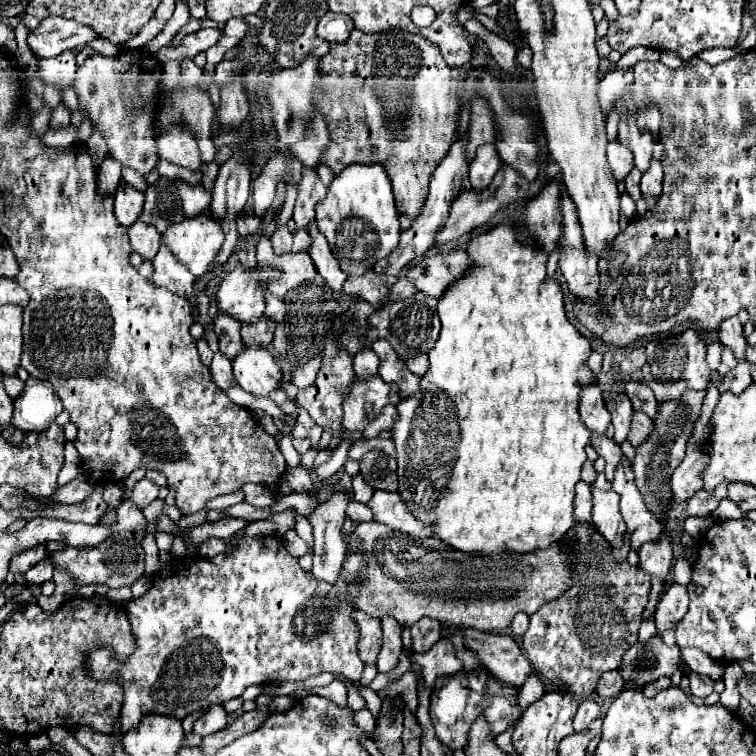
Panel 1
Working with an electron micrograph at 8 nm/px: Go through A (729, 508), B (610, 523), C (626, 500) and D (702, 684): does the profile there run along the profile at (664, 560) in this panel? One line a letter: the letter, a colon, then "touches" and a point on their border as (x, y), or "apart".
A: apart
B: apart
C: touches (652, 541)
D: apart

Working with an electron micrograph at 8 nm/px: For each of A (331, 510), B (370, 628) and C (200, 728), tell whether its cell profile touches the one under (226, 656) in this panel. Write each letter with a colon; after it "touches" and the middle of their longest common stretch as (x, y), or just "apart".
A: touches (338, 572)
B: touches (357, 637)
C: touches (213, 704)

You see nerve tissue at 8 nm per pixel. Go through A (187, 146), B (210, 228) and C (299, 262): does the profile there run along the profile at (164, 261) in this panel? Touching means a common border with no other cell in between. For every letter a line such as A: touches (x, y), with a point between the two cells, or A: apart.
A: apart
B: touches (178, 260)
C: apart

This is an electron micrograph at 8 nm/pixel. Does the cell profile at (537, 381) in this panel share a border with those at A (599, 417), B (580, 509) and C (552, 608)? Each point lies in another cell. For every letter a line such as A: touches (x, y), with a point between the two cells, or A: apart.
A: touches (578, 409)
B: touches (573, 501)
C: touches (569, 529)

